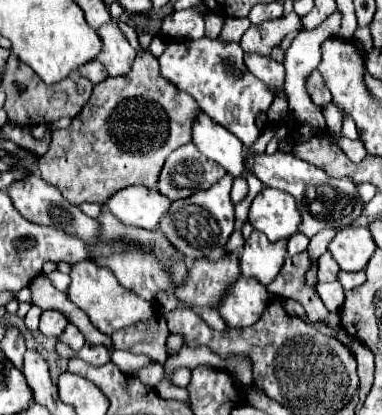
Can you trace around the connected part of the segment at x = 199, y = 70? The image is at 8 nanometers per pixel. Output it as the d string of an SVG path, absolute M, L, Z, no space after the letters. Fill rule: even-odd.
M220 37L218 39L198 39L198 41L170 41L164 55L160 55L160 69L162 75L172 81L178 89L186 91L196 99L200 109L216 123L226 127L230 133L234 133L246 147L250 147L258 137L260 129L256 127L256 115L266 113L272 105L272 91L270 87L264 87L260 79L256 79L246 67L244 67L244 51L238 43L226 43ZM224 59L232 59L234 67L240 71L240 75L228 75L224 71Z

